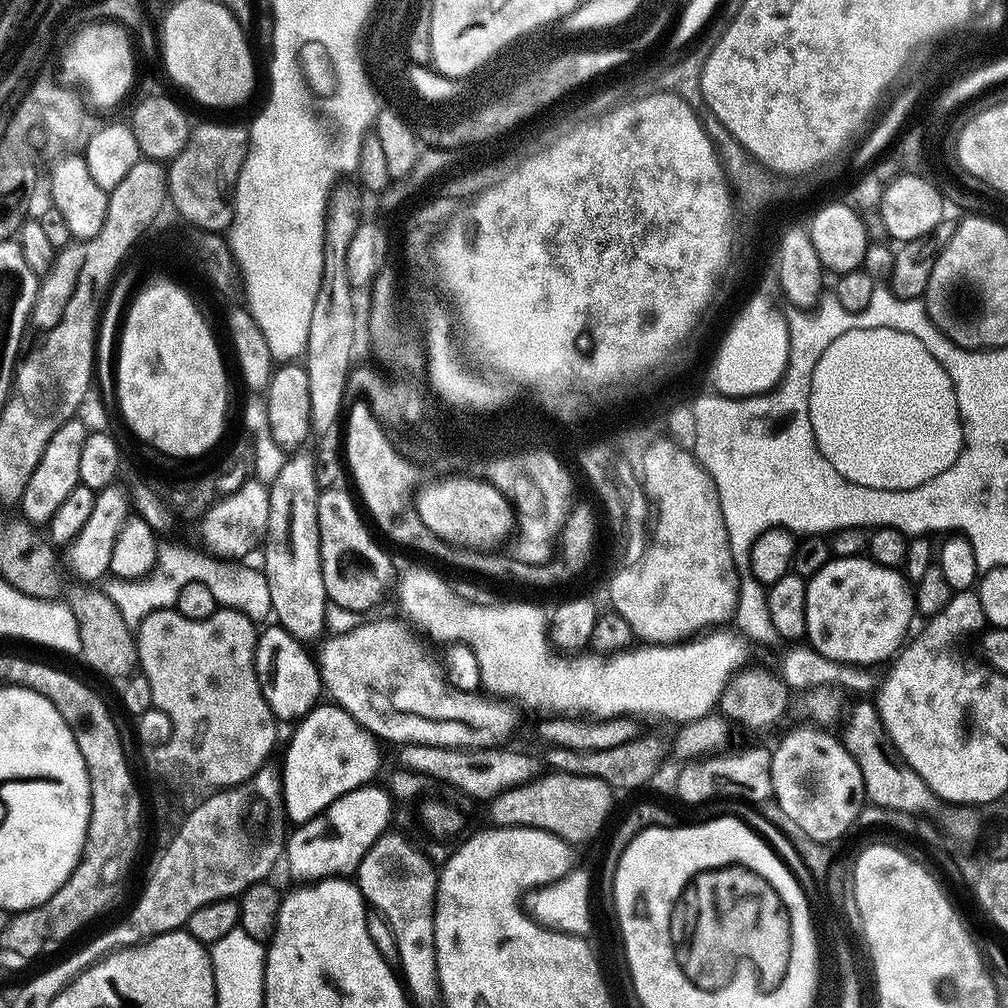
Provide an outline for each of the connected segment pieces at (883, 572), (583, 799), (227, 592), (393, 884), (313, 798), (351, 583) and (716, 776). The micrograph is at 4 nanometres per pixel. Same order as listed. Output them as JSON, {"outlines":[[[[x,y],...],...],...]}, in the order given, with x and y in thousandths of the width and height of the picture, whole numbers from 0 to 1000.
{"outlines":[[[[860,551],[830,552],[821,556],[812,569],[801,572],[801,576],[800,635],[812,649],[836,659],[866,661],[876,655],[884,656],[902,634],[901,622],[905,619],[905,611],[910,610],[909,593],[906,580],[896,566],[875,562]]],[[[545,765],[531,774],[510,784],[494,788],[483,799],[484,810],[493,821],[529,821],[542,823],[568,839],[587,833],[599,821],[607,806],[609,783],[591,771],[577,771],[573,768]]],[[[160,539],[155,546],[155,557],[147,568],[138,574],[108,574],[101,586],[117,601],[122,613],[130,621],[139,620],[145,609],[153,605],[174,603],[181,581],[188,577],[200,577],[200,581],[205,581],[217,602],[231,603],[255,617],[261,617],[270,611],[268,581],[257,563],[249,563],[242,560],[246,558],[235,558],[230,554],[215,554],[195,544],[186,544],[183,540]]],[[[392,823],[374,831],[351,866],[351,876],[362,894],[381,908],[389,924],[393,948],[397,951],[396,963],[410,993],[429,992],[437,988],[437,976],[433,972],[434,872],[434,862],[429,862],[428,855]]],[[[332,696],[314,697],[299,710],[282,746],[280,789],[282,809],[294,817],[303,817],[327,796],[360,778],[368,778],[377,766],[378,735]]],[[[341,482],[323,484],[315,494],[319,577],[323,577],[323,589],[328,598],[336,603],[360,609],[367,606],[384,589],[385,582],[389,579],[389,556],[377,545],[376,538],[365,529],[366,521],[350,489],[346,488]]],[[[740,742],[736,746],[721,745],[719,748],[707,748],[678,759],[671,770],[671,790],[679,798],[698,798],[705,790],[716,790],[727,794],[741,795],[752,800],[757,794],[767,793],[766,788],[766,742]]]]}

